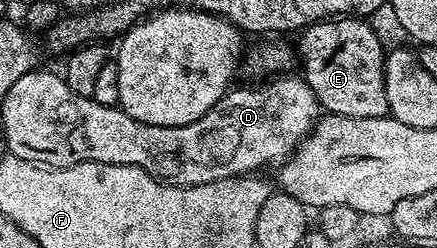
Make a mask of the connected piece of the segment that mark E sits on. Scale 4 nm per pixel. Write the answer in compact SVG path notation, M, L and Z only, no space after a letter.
M331 18L317 24L307 24L297 37L296 56L302 60L301 75L307 86L316 94L319 105L327 113L348 118L380 118L389 113L388 90L384 90L384 70L386 57L382 40L374 33L374 28L362 18Z

